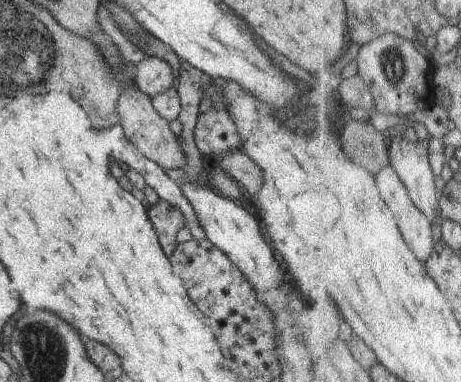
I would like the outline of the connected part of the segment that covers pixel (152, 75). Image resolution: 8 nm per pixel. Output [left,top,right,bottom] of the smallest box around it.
[135,56,175,98]

